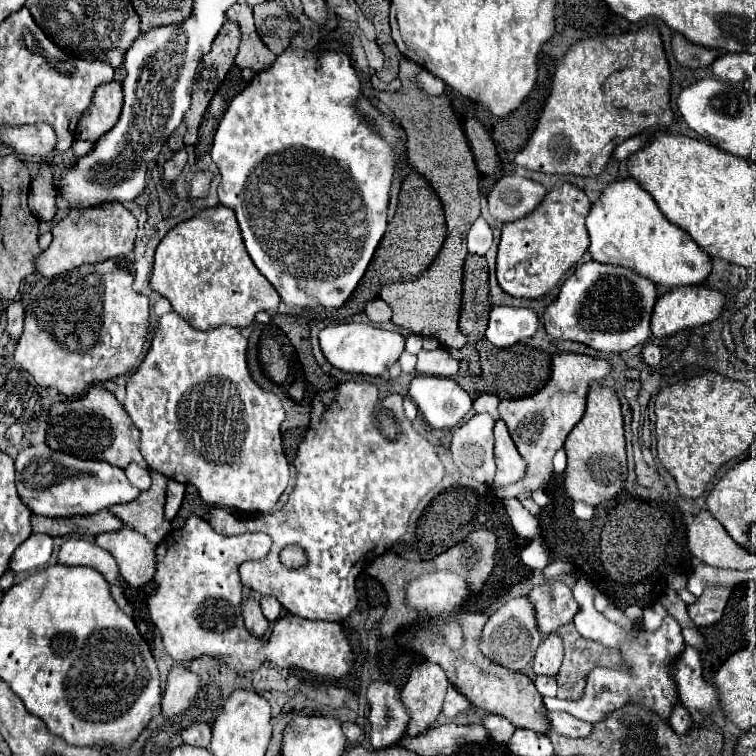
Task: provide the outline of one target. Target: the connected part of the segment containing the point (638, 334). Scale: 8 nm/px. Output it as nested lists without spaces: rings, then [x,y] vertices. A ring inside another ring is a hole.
[[[591,260],[575,268],[575,274],[571,274],[561,286],[559,298],[545,310],[545,330],[551,338],[577,340],[603,352],[625,352],[651,338],[651,308],[655,302],[657,286],[649,278],[633,272],[631,268]]]

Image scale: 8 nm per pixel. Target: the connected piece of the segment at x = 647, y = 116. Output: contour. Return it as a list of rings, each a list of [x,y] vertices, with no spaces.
[[[653,24],[643,26],[639,32],[631,34],[579,40],[557,62],[545,108],[527,146],[515,154],[515,164],[545,174],[599,176],[605,170],[613,150],[621,142],[647,130],[667,128],[675,122],[675,114],[669,104],[669,86],[669,64],[663,52],[661,36]]]

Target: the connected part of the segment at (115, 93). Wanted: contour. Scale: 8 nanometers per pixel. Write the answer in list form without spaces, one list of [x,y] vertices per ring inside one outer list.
[[[117,82],[101,84],[93,94],[91,104],[79,118],[75,138],[89,140],[89,142],[99,140],[99,136],[103,136],[103,132],[107,132],[107,130],[111,130],[111,126],[115,126],[121,106],[123,106],[121,84],[117,84]]]

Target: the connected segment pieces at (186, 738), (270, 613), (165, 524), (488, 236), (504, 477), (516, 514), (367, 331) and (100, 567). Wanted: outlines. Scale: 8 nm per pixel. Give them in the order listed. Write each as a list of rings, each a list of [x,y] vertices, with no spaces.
[[[201,722],[201,724],[189,724],[183,732],[183,742],[187,744],[195,744],[195,746],[209,746],[209,740],[211,740],[211,726]]]
[[[263,596],[261,598],[261,608],[263,608],[263,614],[269,622],[275,622],[281,614],[281,602],[273,596]]]
[[[151,470],[151,488],[141,492],[137,500],[129,504],[115,504],[111,512],[123,520],[125,526],[147,536],[151,544],[159,544],[163,536],[171,530],[171,522],[163,516],[165,506],[165,492],[167,492],[167,478],[161,472]]]
[[[477,218],[467,234],[467,248],[471,254],[487,254],[489,246],[493,242],[493,232],[489,224],[483,218]]]
[[[497,420],[495,424],[495,462],[497,462],[495,484],[499,486],[509,486],[525,476],[527,464],[523,456],[517,452],[503,420]]]
[[[511,498],[505,502],[505,510],[513,522],[513,528],[515,532],[521,536],[521,538],[527,538],[527,540],[533,540],[539,536],[539,520],[527,512],[521,502],[517,498]]]
[[[349,322],[327,326],[319,332],[319,346],[327,362],[349,374],[365,374],[365,376],[381,376],[391,364],[399,360],[405,350],[405,338],[395,330],[385,330],[367,322]]]
[[[71,538],[61,546],[59,564],[89,566],[89,568],[101,572],[109,584],[115,584],[119,578],[119,568],[117,568],[115,558],[107,550],[99,548],[93,542],[87,542],[83,538]]]

